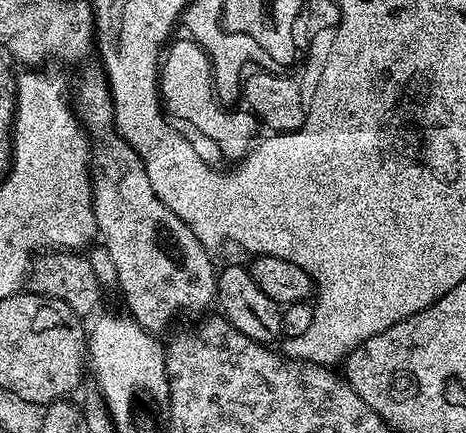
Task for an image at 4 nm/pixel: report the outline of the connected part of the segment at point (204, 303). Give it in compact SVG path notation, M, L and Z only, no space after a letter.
M101 68L90 69L79 79L78 90L72 93L72 108L94 140L90 188L96 227L100 245L108 249L116 266L118 289L126 300L125 312L139 327L155 335L162 335L181 313L205 314L218 295L215 258L192 235L184 219L160 203L140 155L118 136L114 128L114 100Z

